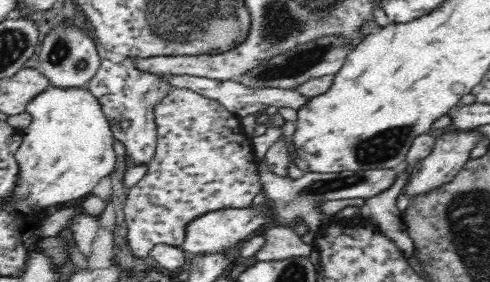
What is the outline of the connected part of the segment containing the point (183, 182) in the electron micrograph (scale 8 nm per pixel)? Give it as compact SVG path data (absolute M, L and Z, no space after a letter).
M172 89L153 109L155 114L155 131L157 135L157 148L155 156L151 162L149 162L149 170L147 174L135 184L132 188L128 189L129 195L127 195L127 201L125 201L125 221L127 223L128 232L126 235L126 243L129 245L131 251L131 257L139 257L144 259L150 255L151 249L157 244L167 244L173 247L180 247L185 241L185 229L190 225L191 221L206 215L218 211L219 209L244 209L250 208L254 197L260 193L260 175L258 174L259 161L254 153L251 138L244 136L243 128L240 122L240 117L227 111L224 105L221 105L218 101L209 99L208 97L197 94L187 89Z

